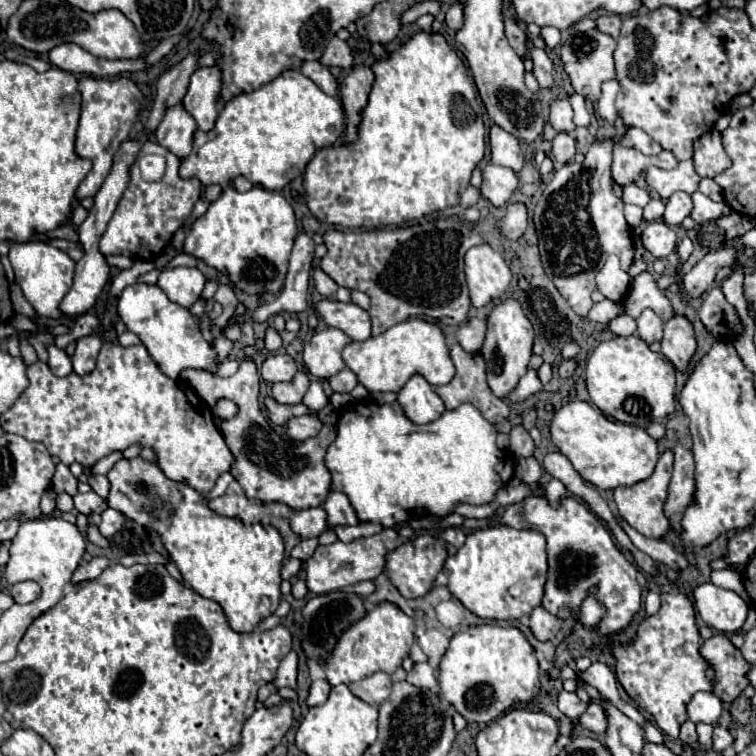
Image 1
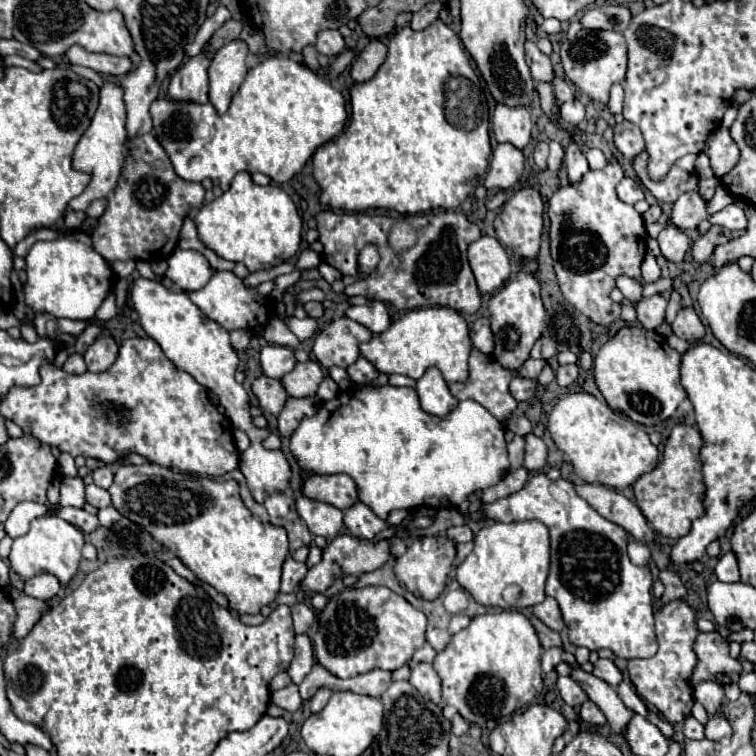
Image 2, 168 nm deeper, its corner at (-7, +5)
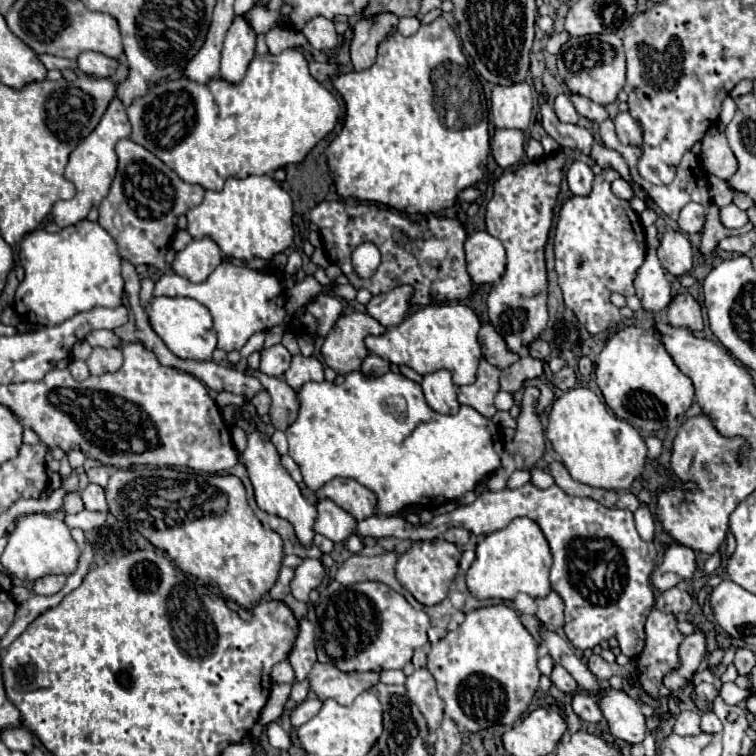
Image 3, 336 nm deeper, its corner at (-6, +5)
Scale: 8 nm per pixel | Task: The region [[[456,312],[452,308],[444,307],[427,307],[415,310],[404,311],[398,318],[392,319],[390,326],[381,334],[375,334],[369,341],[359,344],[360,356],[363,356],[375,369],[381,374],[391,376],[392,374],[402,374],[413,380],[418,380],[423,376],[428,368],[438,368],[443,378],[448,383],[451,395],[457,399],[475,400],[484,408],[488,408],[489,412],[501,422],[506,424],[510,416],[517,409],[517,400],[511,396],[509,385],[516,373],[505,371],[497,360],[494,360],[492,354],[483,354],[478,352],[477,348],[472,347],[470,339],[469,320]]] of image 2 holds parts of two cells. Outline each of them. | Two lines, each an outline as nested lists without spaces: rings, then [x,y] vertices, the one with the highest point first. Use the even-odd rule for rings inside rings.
[[[427,307],[404,311],[390,326],[369,341],[359,344],[363,356],[381,374],[402,374],[413,380],[428,368],[438,368],[448,384],[462,382],[468,376],[468,358],[472,347],[469,320],[452,308]]]
[[[471,347],[470,355],[468,358],[468,376],[466,380],[457,383],[448,384],[448,388],[451,395],[457,399],[462,400],[475,400],[479,402],[484,408],[488,408],[489,412],[501,422],[506,424],[509,421],[510,416],[513,415],[515,409],[517,409],[517,400],[511,396],[509,385],[516,373],[511,371],[505,371],[497,360],[494,360],[492,354],[483,354],[478,352],[477,348]]]

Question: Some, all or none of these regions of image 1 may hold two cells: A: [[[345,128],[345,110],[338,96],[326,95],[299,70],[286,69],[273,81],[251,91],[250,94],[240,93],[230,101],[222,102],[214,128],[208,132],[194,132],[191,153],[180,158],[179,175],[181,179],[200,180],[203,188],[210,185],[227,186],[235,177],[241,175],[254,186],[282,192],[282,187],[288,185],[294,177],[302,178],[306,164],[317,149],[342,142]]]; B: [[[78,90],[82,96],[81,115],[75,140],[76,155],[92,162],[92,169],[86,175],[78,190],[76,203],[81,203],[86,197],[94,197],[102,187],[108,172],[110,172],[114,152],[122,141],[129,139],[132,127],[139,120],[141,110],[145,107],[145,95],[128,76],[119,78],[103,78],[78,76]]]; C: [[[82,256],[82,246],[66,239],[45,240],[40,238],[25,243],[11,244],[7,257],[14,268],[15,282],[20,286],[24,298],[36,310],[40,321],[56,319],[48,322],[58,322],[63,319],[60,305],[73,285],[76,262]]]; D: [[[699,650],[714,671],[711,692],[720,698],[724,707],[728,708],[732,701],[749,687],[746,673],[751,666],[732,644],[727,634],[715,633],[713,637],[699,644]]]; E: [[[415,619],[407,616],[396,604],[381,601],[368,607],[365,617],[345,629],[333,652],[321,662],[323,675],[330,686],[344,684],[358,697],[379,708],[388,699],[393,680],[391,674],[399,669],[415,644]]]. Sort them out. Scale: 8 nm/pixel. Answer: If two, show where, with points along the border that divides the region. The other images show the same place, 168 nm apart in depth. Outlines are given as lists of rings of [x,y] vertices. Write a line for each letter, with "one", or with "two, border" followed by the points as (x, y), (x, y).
A: one
B: one
C: two, border (45, 240), (63, 250), (75, 262)
D: one
E: two, border (390, 674), (378, 670), (346, 685)

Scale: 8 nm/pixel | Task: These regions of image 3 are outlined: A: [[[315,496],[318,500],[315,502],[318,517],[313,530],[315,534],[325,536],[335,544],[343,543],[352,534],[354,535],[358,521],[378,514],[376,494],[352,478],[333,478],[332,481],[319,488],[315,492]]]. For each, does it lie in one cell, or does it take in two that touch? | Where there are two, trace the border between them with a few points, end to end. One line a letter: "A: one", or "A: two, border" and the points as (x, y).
A: two, border (318, 501), (328, 497), (357, 521)

